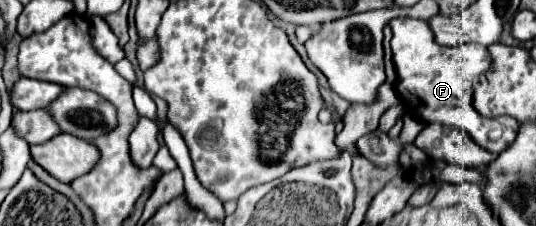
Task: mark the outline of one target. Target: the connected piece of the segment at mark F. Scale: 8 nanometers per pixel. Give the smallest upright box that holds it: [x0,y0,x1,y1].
[390,18,518,154]

